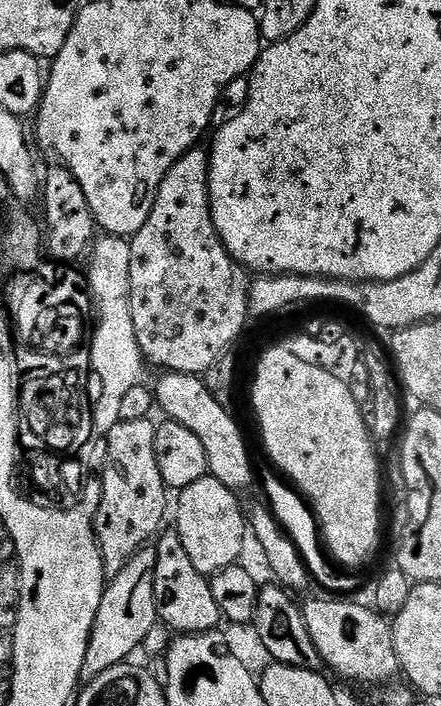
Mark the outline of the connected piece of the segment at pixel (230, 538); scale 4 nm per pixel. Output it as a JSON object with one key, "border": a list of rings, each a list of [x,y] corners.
{"border":[[[211,474],[198,478],[194,486],[186,486],[179,489],[177,498],[174,500],[174,512],[176,508],[176,524],[174,531],[178,538],[182,538],[182,546],[186,546],[186,555],[190,557],[190,562],[194,562],[194,570],[198,570],[202,575],[209,578],[216,573],[226,570],[227,567],[235,565],[240,560],[239,556],[244,552],[244,539],[249,539],[250,527],[246,519],[246,512],[240,509],[241,498],[235,491],[228,489],[218,482]]]}

